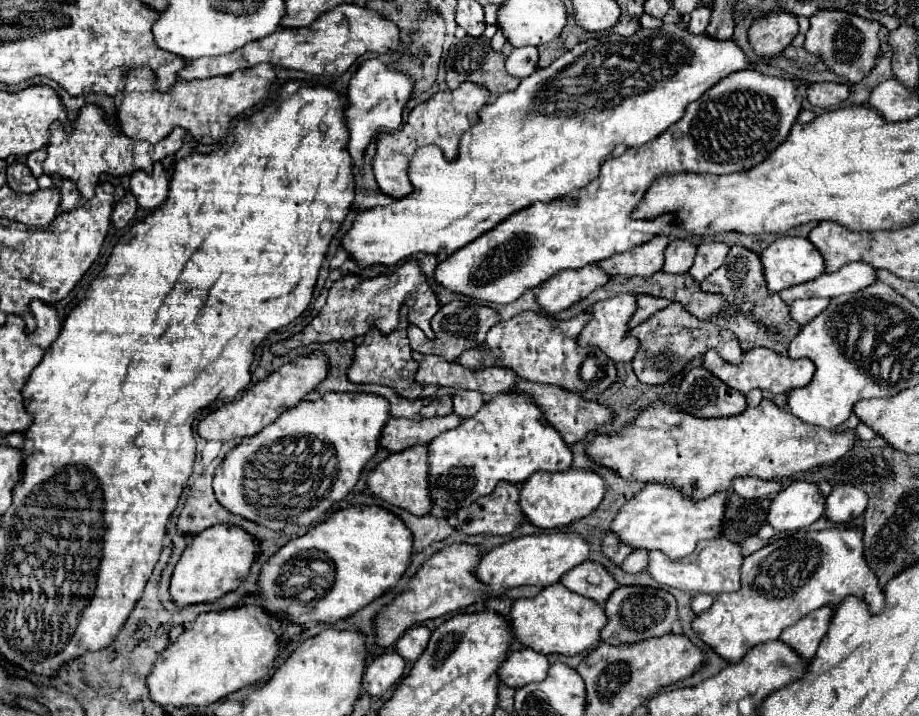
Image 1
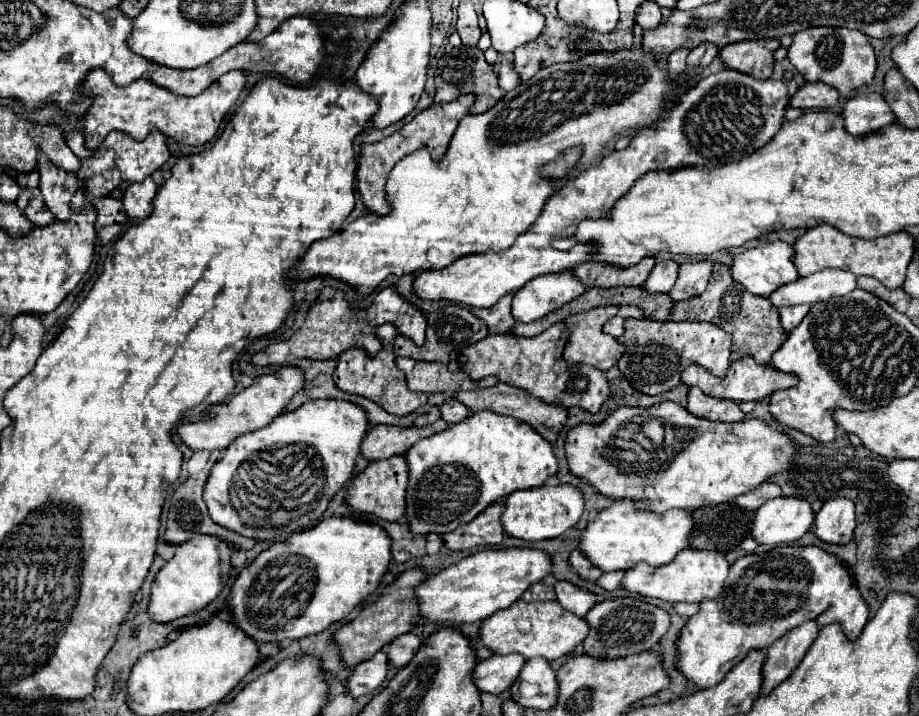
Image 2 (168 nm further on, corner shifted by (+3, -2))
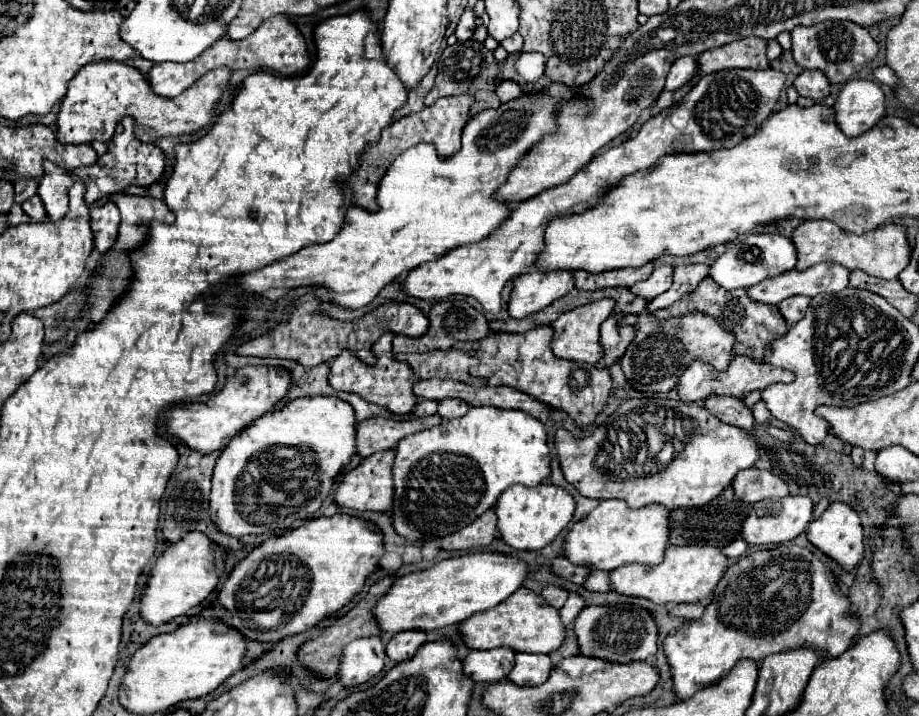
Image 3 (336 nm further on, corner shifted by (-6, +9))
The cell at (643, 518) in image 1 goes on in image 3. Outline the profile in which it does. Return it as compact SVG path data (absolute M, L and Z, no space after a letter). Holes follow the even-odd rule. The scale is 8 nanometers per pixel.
M619 499L601 501L589 515L585 515L571 527L563 541L563 557L567 557L573 565L601 571L613 571L629 563L657 565L659 561L663 561L663 551L669 545L667 519L669 511L659 505L629 509L625 501Z

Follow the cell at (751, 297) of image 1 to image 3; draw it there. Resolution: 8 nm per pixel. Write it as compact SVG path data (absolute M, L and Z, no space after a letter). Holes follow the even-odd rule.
M705 277L699 287L695 291L691 291L689 295L685 295L683 299L679 299L677 303L673 303L667 309L655 311L657 319L671 319L671 317L679 317L679 315L689 315L689 313L705 313L717 319L717 323L725 329L731 331L735 335L735 345L733 345L733 355L747 355L753 361L763 361L763 351L765 345L771 339L779 339L787 333L787 323L783 319L783 315L779 313L779 309L775 305L767 305L767 303L757 303L751 301L745 293L745 289L735 289L735 291L727 291L723 287L719 287L713 279Z

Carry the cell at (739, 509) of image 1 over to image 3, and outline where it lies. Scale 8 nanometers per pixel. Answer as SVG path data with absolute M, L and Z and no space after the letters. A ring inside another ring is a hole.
M725 489L719 497L711 503L695 509L677 509L669 515L669 543L671 545L711 545L711 547L725 547L731 541L741 537L741 525L747 517L747 505L739 501L733 489Z

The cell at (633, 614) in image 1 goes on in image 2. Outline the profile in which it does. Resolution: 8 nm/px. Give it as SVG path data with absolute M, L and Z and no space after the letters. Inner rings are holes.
M626 596L596 604L586 614L586 622L590 624L590 634L584 640L584 652L596 658L622 658L654 648L670 628L670 614L660 606L652 606L640 598Z

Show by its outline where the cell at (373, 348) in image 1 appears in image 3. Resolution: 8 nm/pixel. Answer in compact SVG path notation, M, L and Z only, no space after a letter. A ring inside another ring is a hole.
M381 335L381 339L373 343L371 349L377 359L377 363L373 367L367 367L363 361L353 357L349 351L341 351L341 355L331 361L329 385L337 391L357 393L365 401L369 401L377 407L385 407L387 411L391 411L395 415L405 415L405 413L411 413L417 403L417 397L413 395L413 383L415 383L413 377L415 375L407 363L399 363L393 359L391 339L393 339L393 335ZM389 353L391 353L391 361L389 361Z

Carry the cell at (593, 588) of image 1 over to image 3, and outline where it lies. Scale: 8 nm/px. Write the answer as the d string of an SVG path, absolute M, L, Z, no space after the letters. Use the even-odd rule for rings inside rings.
M569 595L569 599L567 599L565 607L561 609L563 625L565 625L565 627L569 627L569 625L575 621L575 617L579 615L579 611L581 611L583 607L585 607L585 601L583 601L579 595Z

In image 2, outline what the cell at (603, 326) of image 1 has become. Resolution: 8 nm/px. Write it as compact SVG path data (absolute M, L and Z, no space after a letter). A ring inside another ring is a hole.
M600 306L600 308L594 308L594 310L586 310L582 314L574 314L570 318L566 318L564 322L568 324L568 328L572 330L570 332L570 338L568 338L568 344L564 348L564 360L568 364L590 364L590 366L596 366L598 370L606 372L610 370L612 366L618 364L622 352L624 352L624 346L610 334L604 332L604 324L616 316L620 308L618 306Z

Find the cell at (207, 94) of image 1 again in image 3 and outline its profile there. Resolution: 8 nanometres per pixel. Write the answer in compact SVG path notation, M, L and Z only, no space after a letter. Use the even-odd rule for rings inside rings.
M101 61L85 65L69 83L69 91L63 97L61 109L57 113L57 139L59 143L107 143L113 137L117 123L123 117L135 119L135 135L143 143L155 143L165 135L183 135L193 133L201 127L211 125L213 107L219 97L227 91L229 69L219 67L215 71L207 71L207 75L199 77L189 89L185 89L177 97L159 97L151 91L147 77L141 75L139 69L129 67L119 61Z

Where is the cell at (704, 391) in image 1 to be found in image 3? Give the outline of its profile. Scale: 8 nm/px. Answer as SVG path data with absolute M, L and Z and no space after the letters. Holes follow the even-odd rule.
M715 395L715 397L709 397L703 403L703 407L711 415L715 415L719 421L723 421L727 425L735 425L735 427L739 427L743 431L751 431L751 427L755 423L755 419L753 419L751 411L745 407L745 403L735 399L735 397L719 397L719 395Z

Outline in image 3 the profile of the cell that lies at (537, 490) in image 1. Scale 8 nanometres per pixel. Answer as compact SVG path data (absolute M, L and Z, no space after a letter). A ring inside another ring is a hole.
M543 483L539 487L509 487L495 503L499 537L517 551L539 551L549 545L571 521L575 511L573 497L561 487Z

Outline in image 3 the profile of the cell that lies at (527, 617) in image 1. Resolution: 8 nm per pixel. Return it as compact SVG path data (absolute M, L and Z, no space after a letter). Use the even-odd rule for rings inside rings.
M519 587L507 601L499 603L493 609L471 615L459 625L459 635L463 637L465 647L469 649L495 649L509 647L523 653L549 653L561 647L565 639L565 627L559 619L559 611L549 607L541 595Z

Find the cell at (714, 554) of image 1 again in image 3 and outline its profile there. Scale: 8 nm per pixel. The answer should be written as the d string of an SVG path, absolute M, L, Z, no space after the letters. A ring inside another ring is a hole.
M669 545L665 549L663 563L659 563L655 567L647 567L647 565L619 567L617 571L611 571L609 583L611 583L611 591L615 591L615 593L627 595L627 597L643 597L657 605L699 603L699 601L707 601L707 597L711 597L711 593L717 587L719 579L723 577L725 569L727 569L727 557L717 547Z

